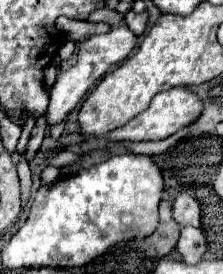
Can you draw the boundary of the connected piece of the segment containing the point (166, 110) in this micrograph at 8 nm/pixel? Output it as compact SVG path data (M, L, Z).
M171 88L167 92L159 92L157 96L153 96L153 100L151 100L151 104L149 104L149 108L145 112L135 116L125 126L113 130L109 136L115 138L115 140L131 140L131 142L163 140L163 138L173 136L181 128L193 124L201 116L201 110L203 110L201 98L197 98L197 94L193 94L189 88Z

